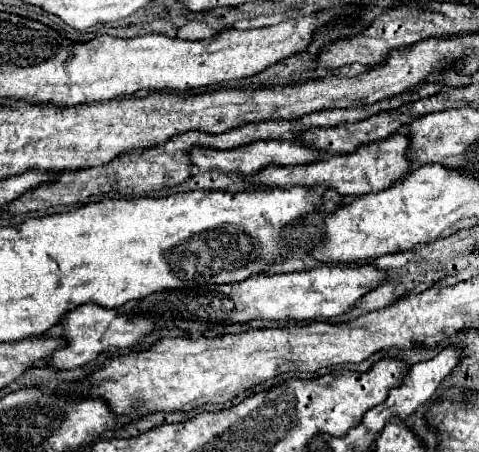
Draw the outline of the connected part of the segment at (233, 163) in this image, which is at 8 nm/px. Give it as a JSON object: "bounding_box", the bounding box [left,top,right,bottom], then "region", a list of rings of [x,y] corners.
{"bounding_box":[189,140,319,174],"region":[[[257,140],[253,144],[241,146],[241,148],[233,148],[233,150],[215,150],[215,148],[207,148],[207,146],[193,146],[189,150],[189,160],[199,166],[203,172],[205,170],[221,170],[225,174],[255,174],[261,168],[269,166],[269,164],[277,164],[277,166],[291,166],[291,164],[309,164],[319,160],[319,154],[315,154],[315,150],[307,150],[305,146],[299,146],[299,142],[291,140],[291,142],[283,142],[283,140]]]}

